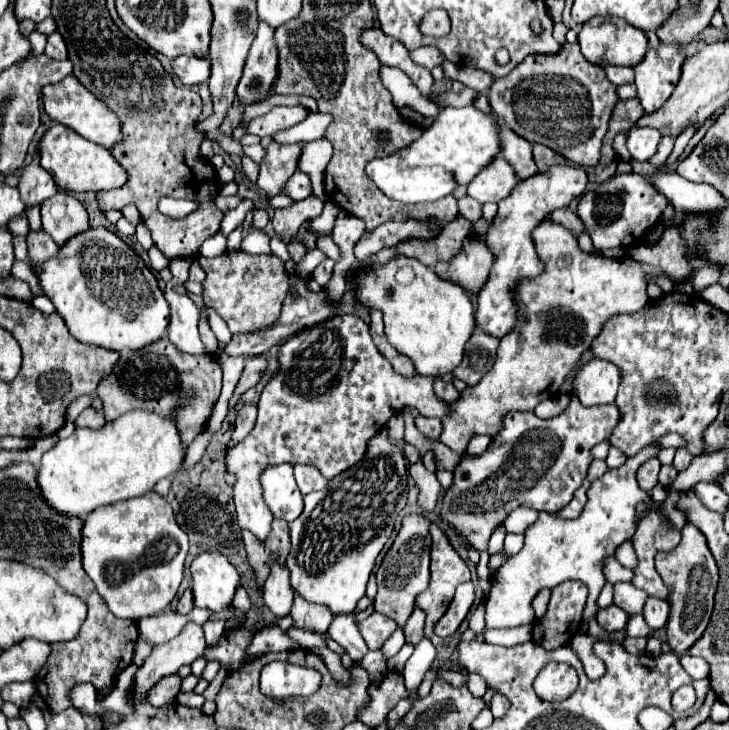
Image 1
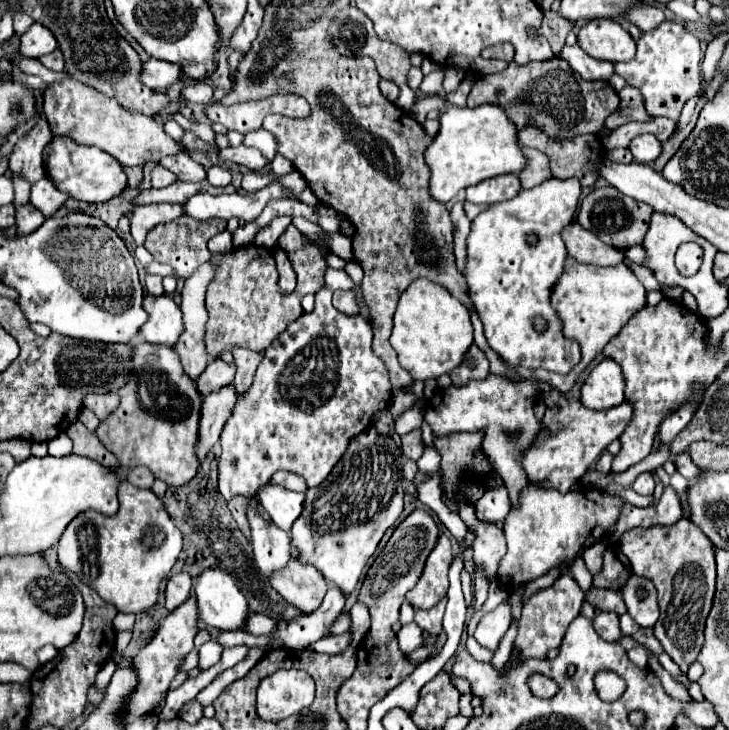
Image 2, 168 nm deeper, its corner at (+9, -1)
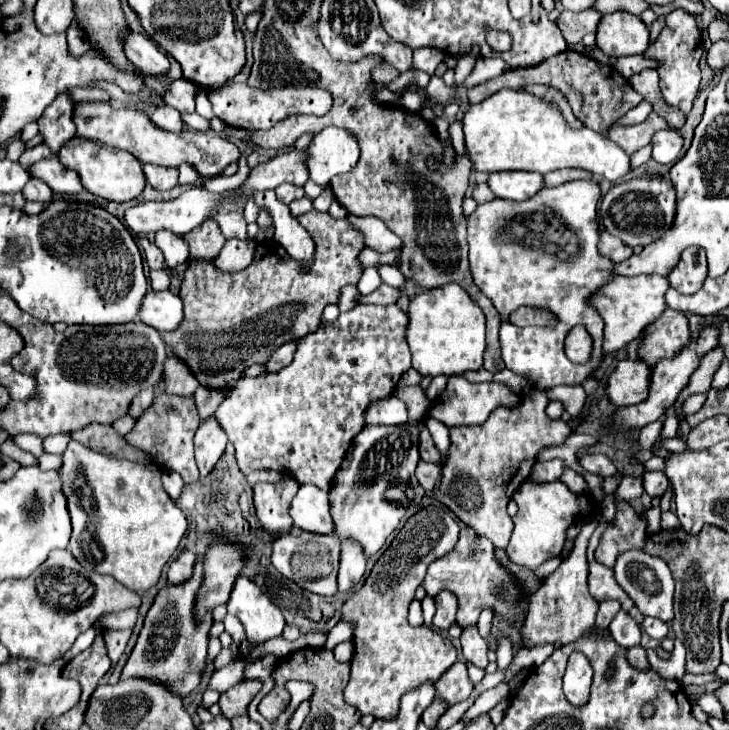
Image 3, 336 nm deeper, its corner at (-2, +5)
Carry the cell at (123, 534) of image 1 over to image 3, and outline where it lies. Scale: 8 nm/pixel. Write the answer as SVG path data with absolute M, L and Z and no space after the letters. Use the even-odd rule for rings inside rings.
M69 441L59 467L59 477L63 483L61 489L67 497L67 509L73 527L69 551L85 569L113 575L123 587L139 595L159 581L163 565L171 559L187 531L187 519L175 501L167 497L161 485L161 473L163 471L155 463L133 463L127 459L107 457L77 441Z

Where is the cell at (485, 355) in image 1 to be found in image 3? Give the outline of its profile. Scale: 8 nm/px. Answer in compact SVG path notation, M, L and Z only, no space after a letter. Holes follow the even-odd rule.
M487 369L467 371L463 377L465 377L467 381L471 381L471 383L485 383L485 381L493 381L493 373L489 373Z

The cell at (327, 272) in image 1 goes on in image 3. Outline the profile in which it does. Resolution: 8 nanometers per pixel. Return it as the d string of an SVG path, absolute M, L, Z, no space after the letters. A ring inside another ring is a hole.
M357 305L353 311L341 313L335 323L325 323L319 331L311 333L311 337L299 339L293 363L279 373L255 379L243 377L215 411L217 423L237 451L239 469L245 475L257 469L275 469L279 473L289 471L289 475L301 485L313 483L319 489L329 491L353 437L363 429L363 413L367 405L389 397L403 371L411 367L411 353L405 339L407 325L409 315L397 305Z

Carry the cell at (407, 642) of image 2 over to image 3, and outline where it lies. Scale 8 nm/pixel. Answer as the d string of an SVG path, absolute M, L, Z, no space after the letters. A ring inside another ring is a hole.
M425 595L425 599L423 599L421 603L423 603L423 617L425 617L425 625L431 625L433 615L435 615L435 611L437 611L437 607L435 607L435 597Z

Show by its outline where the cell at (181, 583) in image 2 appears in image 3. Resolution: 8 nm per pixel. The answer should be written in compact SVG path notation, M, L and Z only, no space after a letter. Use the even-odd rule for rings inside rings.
M187 549L179 551L177 559L169 565L169 571L167 571L167 575L169 575L169 585L183 583L183 581L191 575L191 567L195 565L195 559L197 559L195 553L191 553L191 551L187 551Z

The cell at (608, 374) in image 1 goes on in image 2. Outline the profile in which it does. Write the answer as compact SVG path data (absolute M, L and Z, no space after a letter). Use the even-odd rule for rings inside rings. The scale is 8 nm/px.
M612 359L600 361L580 389L580 403L588 409L608 409L624 403L624 379Z

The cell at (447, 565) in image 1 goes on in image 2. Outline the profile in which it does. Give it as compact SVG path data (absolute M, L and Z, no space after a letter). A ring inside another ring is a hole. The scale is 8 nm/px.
M440 533L436 547L432 549L430 557L426 559L420 581L406 595L406 601L414 609L430 609L446 595L450 563L452 563L450 541L448 541L448 537L444 533Z

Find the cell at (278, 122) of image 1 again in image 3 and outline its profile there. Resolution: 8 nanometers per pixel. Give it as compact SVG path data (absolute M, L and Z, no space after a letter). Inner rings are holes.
M231 83L221 89L207 91L215 117L237 129L271 129L275 123L289 115L325 115L331 109L331 93L319 87L279 87L255 89L245 83Z

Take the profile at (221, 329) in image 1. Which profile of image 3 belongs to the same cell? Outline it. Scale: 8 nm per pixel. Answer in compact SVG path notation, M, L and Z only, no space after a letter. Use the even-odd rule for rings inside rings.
M295 341L279 347L279 349L271 355L271 361L267 361L267 369L283 369L283 367L287 367L287 365L293 361L295 351L297 351L297 343L295 343Z

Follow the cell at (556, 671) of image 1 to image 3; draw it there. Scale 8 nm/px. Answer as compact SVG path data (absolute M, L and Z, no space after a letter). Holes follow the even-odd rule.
M588 516L583 519L581 533L573 543L569 557L549 577L545 577L541 587L533 593L529 615L523 625L523 637L525 637L527 647L533 647L537 643L565 645L585 635L591 635L595 627L595 615L597 615L599 603L589 595L589 589L587 589L585 549L587 549L589 537L595 531L595 527L597 527L597 521L593 517Z

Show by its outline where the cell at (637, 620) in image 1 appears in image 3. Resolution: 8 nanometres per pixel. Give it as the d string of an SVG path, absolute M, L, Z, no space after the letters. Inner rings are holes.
M643 619L643 631L653 639L665 639L667 635L667 623L661 623L659 619Z

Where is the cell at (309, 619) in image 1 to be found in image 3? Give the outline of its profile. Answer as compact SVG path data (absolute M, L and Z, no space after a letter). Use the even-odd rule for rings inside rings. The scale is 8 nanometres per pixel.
M291 527L289 533L273 541L271 563L279 573L303 585L303 589L319 595L335 595L339 569L339 539L333 535L319 535L303 531L299 527Z

